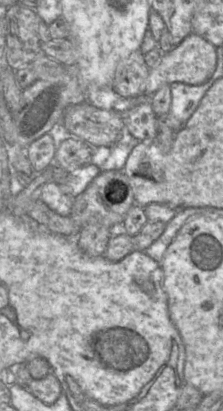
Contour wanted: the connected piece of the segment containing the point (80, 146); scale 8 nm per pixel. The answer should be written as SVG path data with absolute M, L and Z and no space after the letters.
M77 137L63 138L58 141L54 165L58 165L70 173L92 163L95 146L91 146Z

